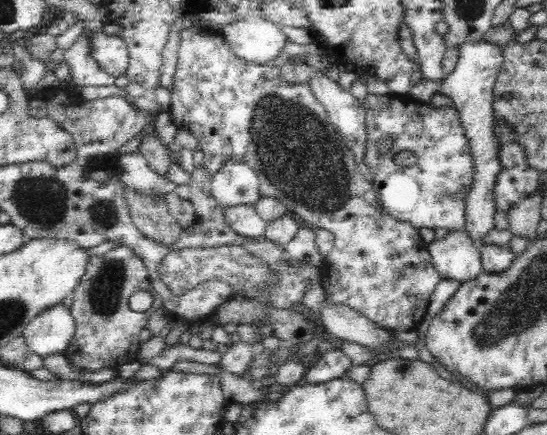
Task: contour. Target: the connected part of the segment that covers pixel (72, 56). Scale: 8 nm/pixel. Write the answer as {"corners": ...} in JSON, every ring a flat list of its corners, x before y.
{"corners":[[84,28,84,31,74,39,74,43,64,52,64,60,70,66,72,81,76,89,84,85,96,85,96,87,110,87,114,85,114,77,102,69,92,56,92,30]]}

